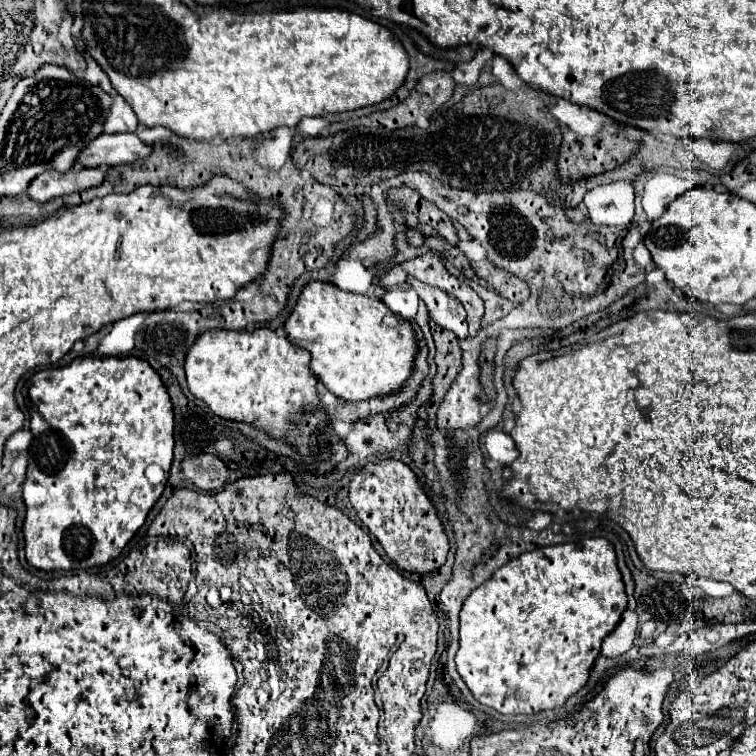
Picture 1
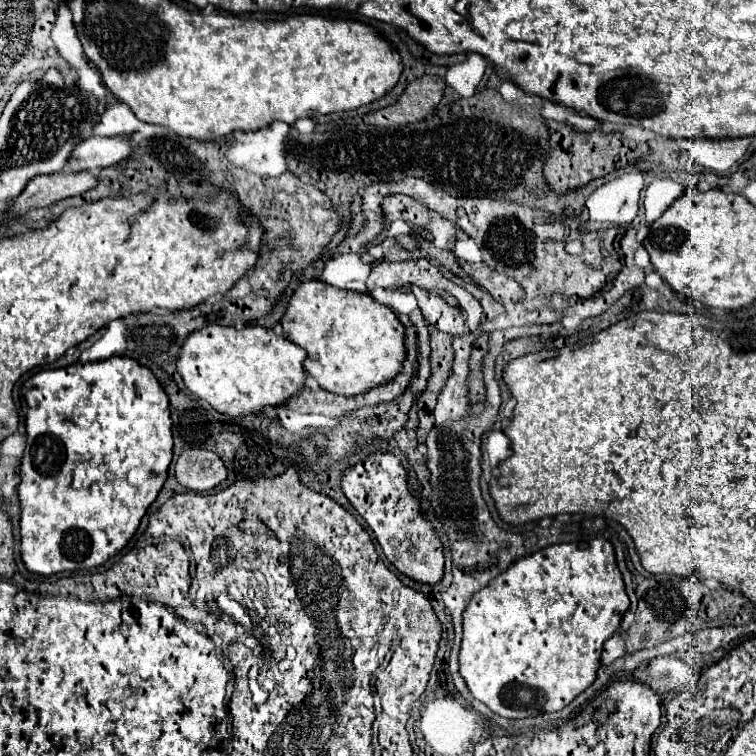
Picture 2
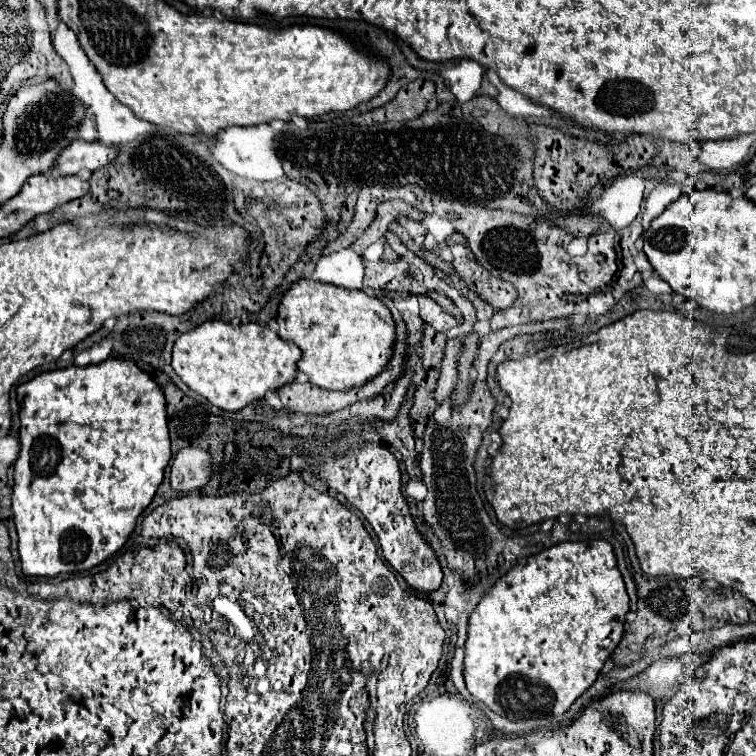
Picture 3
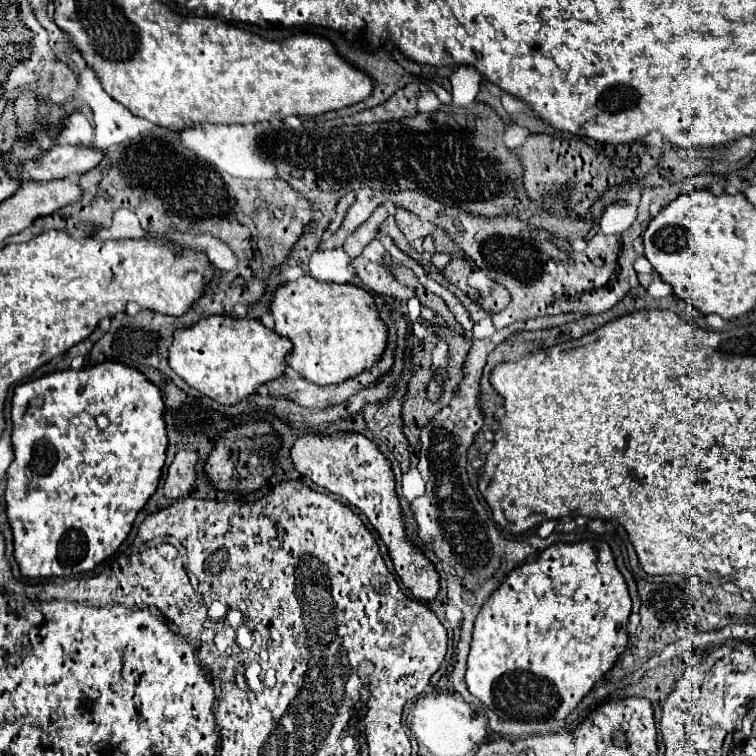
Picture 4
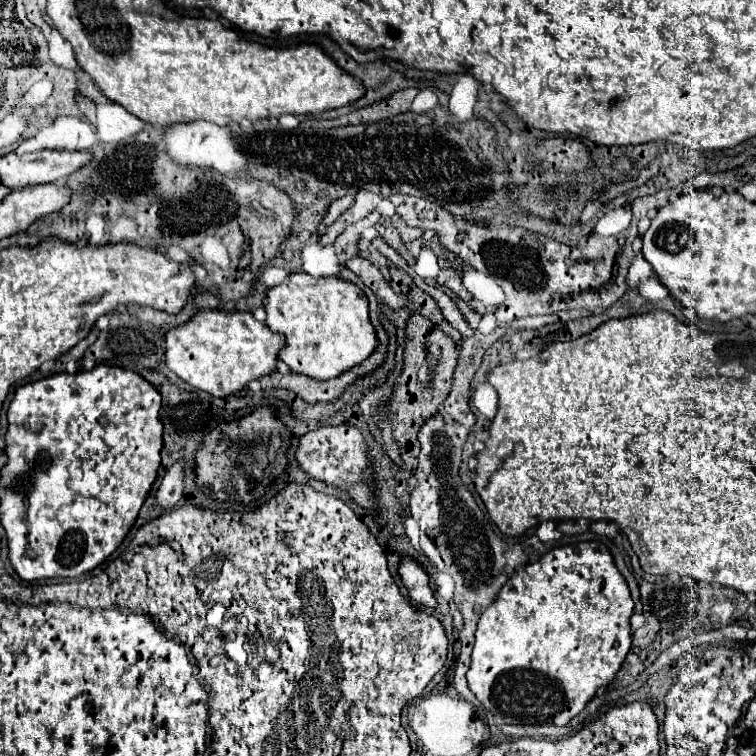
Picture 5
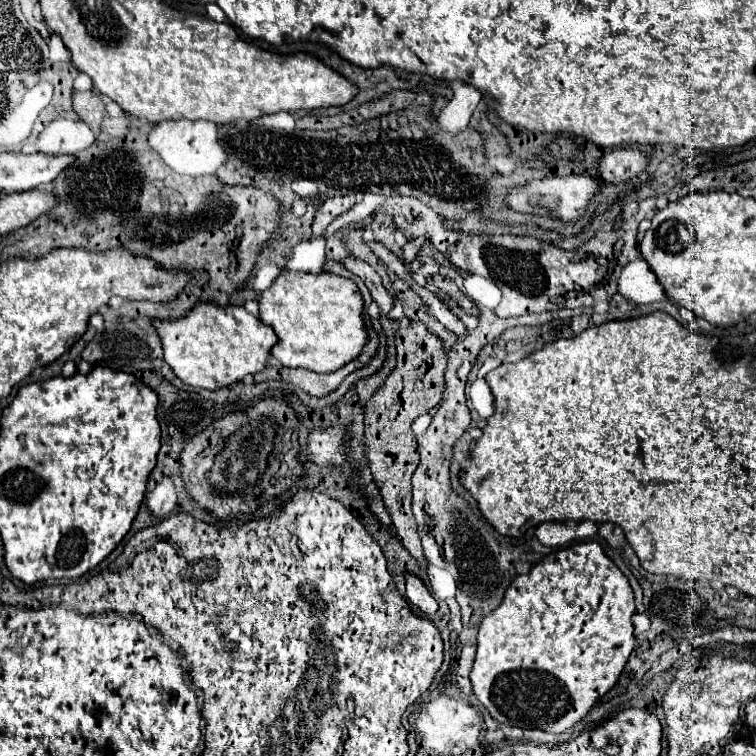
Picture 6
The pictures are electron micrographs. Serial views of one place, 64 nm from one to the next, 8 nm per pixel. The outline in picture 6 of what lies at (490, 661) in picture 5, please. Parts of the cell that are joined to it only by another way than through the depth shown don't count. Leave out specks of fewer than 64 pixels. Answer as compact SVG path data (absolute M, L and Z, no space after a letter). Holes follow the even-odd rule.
M580 542L580 544L572 544L568 548L556 550L556 552L548 554L544 560L540 560L530 570L530 574L516 576L514 582L508 586L502 604L482 620L480 632L478 632L478 652L476 652L474 668L470 672L472 690L478 696L478 700L484 704L484 708L490 712L490 716L500 724L510 724L510 726L518 726L518 728L538 728L538 730L562 734L568 728L572 728L576 722L580 722L594 708L594 704L598 700L602 700L610 688L616 686L616 682L634 650L634 644L636 644L634 624L632 624L634 612L636 612L634 610L634 594L632 594L632 588L630 588L626 576L604 554L604 550L598 542Z

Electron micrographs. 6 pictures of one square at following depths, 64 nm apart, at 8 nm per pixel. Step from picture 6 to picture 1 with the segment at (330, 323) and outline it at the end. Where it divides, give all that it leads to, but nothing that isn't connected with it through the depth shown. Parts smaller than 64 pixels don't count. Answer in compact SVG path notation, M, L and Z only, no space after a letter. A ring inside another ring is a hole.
M308 282L302 288L292 314L284 322L284 330L286 330L286 338L292 344L312 354L310 368L312 374L318 376L320 384L324 384L338 398L356 402L356 400L368 400L376 394L390 394L398 390L410 376L414 356L416 356L416 338L412 326L402 318L398 318L396 326L390 326L386 322L388 316L392 316L390 308L378 298L344 292L330 282Z

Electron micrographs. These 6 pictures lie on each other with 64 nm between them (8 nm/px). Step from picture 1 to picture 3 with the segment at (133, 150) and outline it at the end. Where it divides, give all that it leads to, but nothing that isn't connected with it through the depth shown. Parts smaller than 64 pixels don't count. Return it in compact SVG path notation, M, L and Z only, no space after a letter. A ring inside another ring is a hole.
M74 142L60 152L54 174L56 176L86 176L96 168L106 166L116 158L116 148L104 146L100 142Z

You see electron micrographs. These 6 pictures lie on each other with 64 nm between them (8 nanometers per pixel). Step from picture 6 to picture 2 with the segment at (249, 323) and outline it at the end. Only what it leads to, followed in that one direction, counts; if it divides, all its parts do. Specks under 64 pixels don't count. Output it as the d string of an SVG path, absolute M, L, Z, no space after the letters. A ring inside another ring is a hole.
M208 324L206 328L188 334L188 338L180 348L180 358L176 358L176 370L192 394L206 400L214 410L234 418L250 412L260 412L266 406L284 404L290 396L294 396L304 386L304 376L306 376L302 368L304 358L306 352L300 346L278 336L270 328L244 326L242 330L236 330L234 326Z

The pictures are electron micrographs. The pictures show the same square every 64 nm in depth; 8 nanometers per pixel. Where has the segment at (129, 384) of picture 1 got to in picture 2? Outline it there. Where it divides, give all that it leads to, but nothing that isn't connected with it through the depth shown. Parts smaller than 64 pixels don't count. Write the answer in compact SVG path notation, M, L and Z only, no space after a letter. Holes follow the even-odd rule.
M112 356L108 360L100 362L88 362L88 364L72 364L66 368L58 370L44 370L34 374L30 380L24 382L22 386L22 396L26 400L26 450L20 462L20 484L18 484L18 500L20 500L20 554L22 562L28 572L50 576L56 572L74 572L74 570L88 570L94 566L104 564L108 558L118 554L132 534L136 532L142 516L146 514L148 506L156 500L164 480L166 472L172 460L172 420L170 420L170 406L168 406L168 396L158 384L156 376L140 366L136 360L126 358L126 356Z

